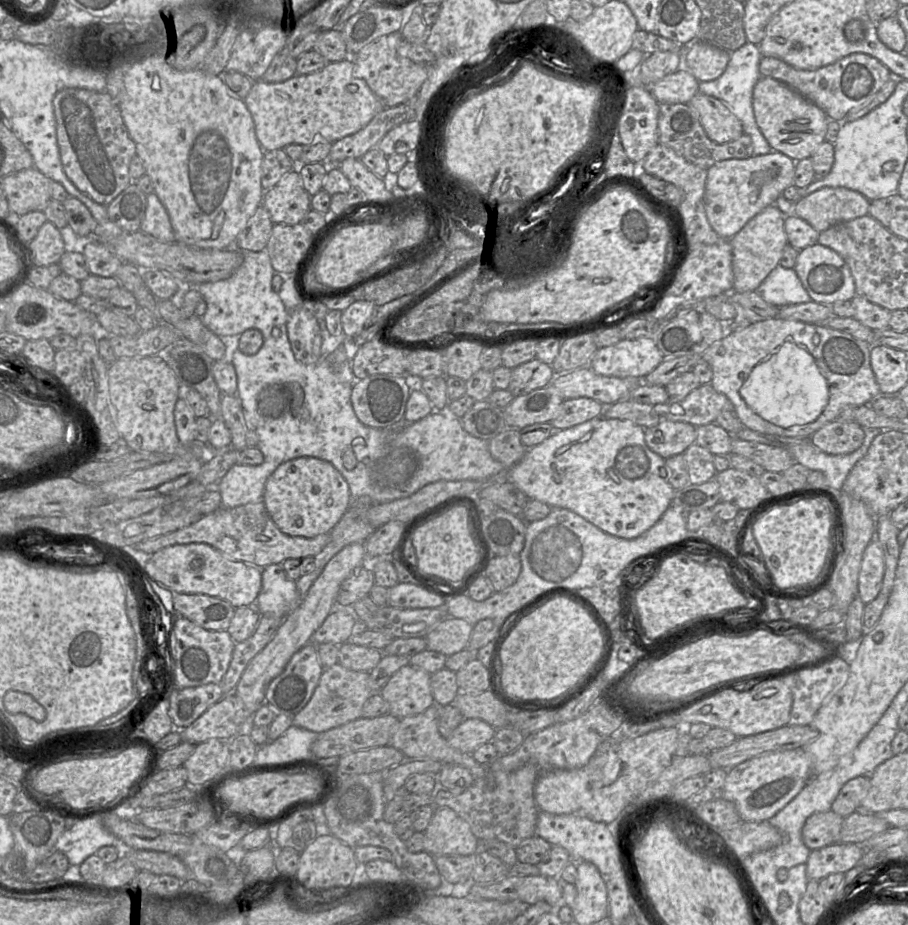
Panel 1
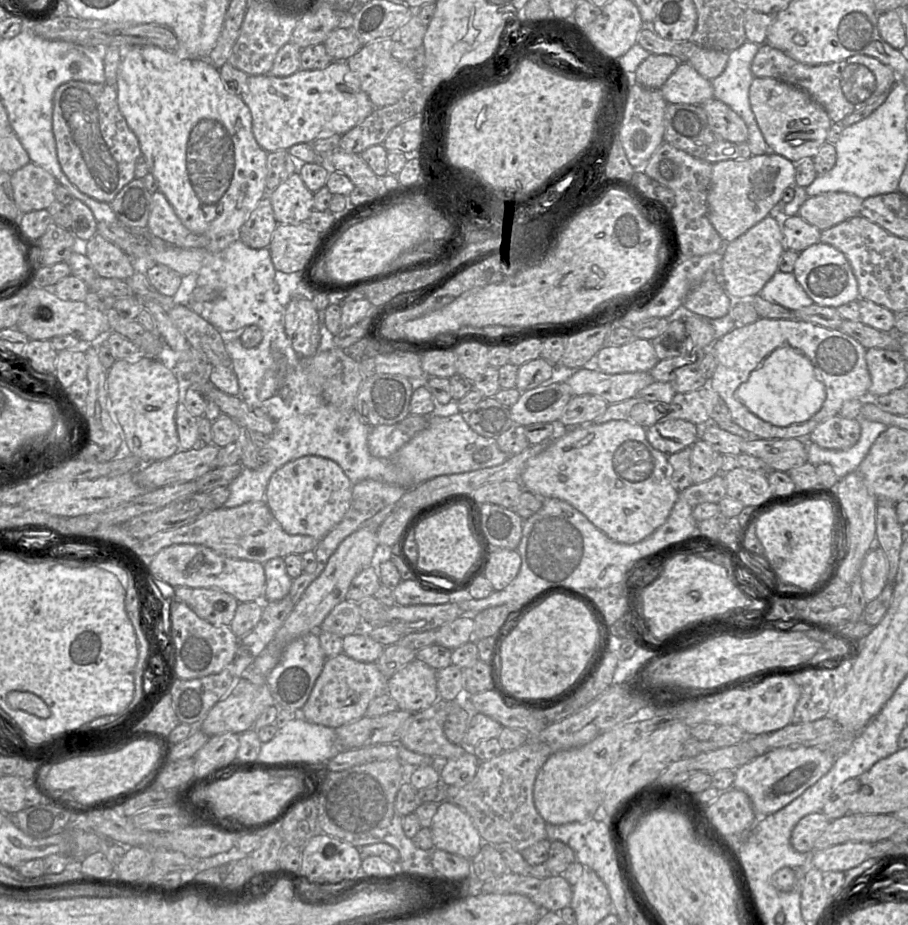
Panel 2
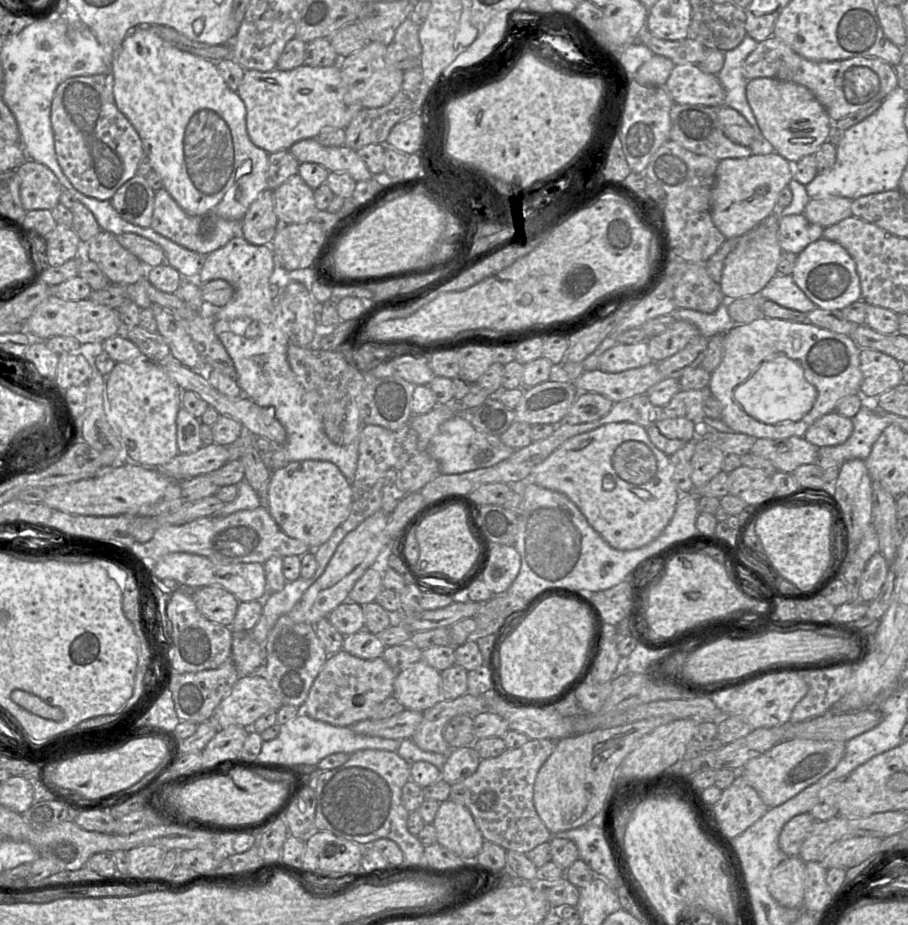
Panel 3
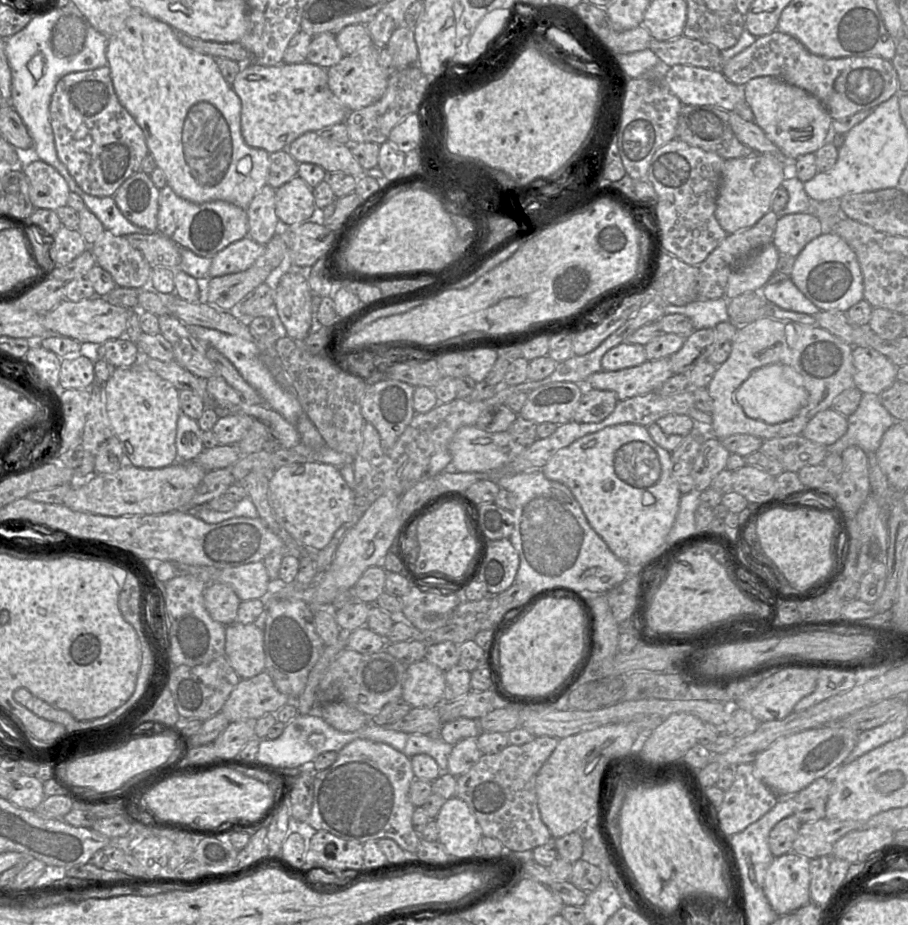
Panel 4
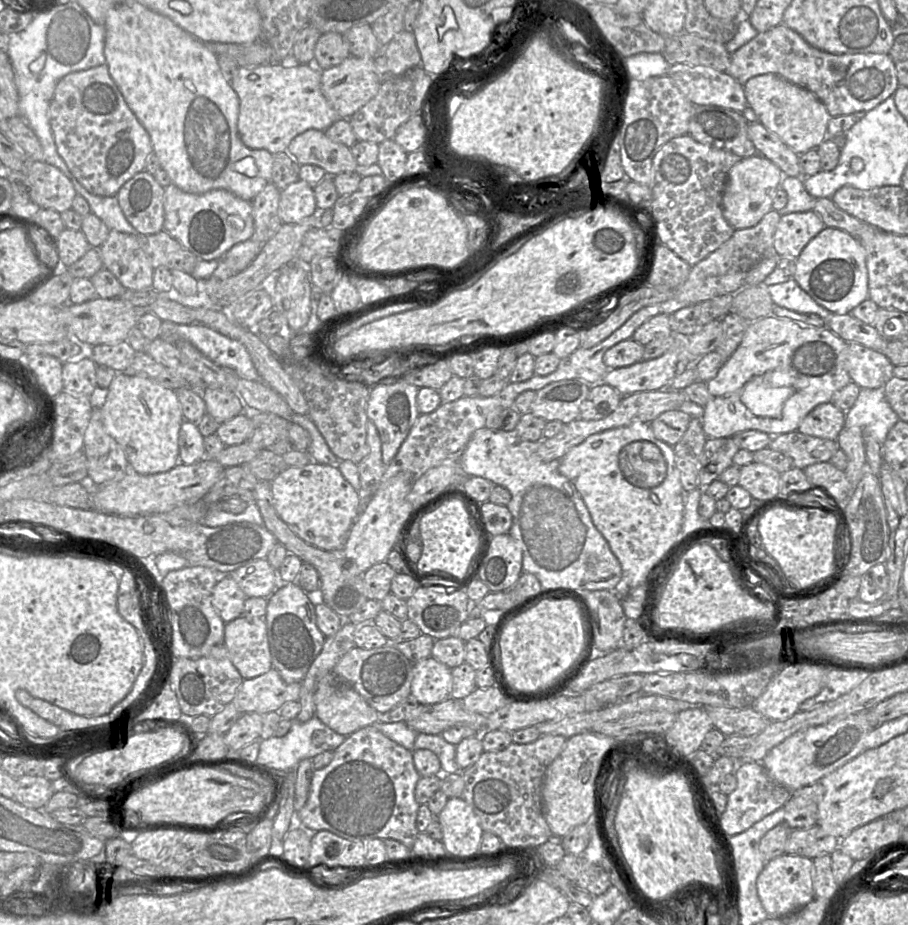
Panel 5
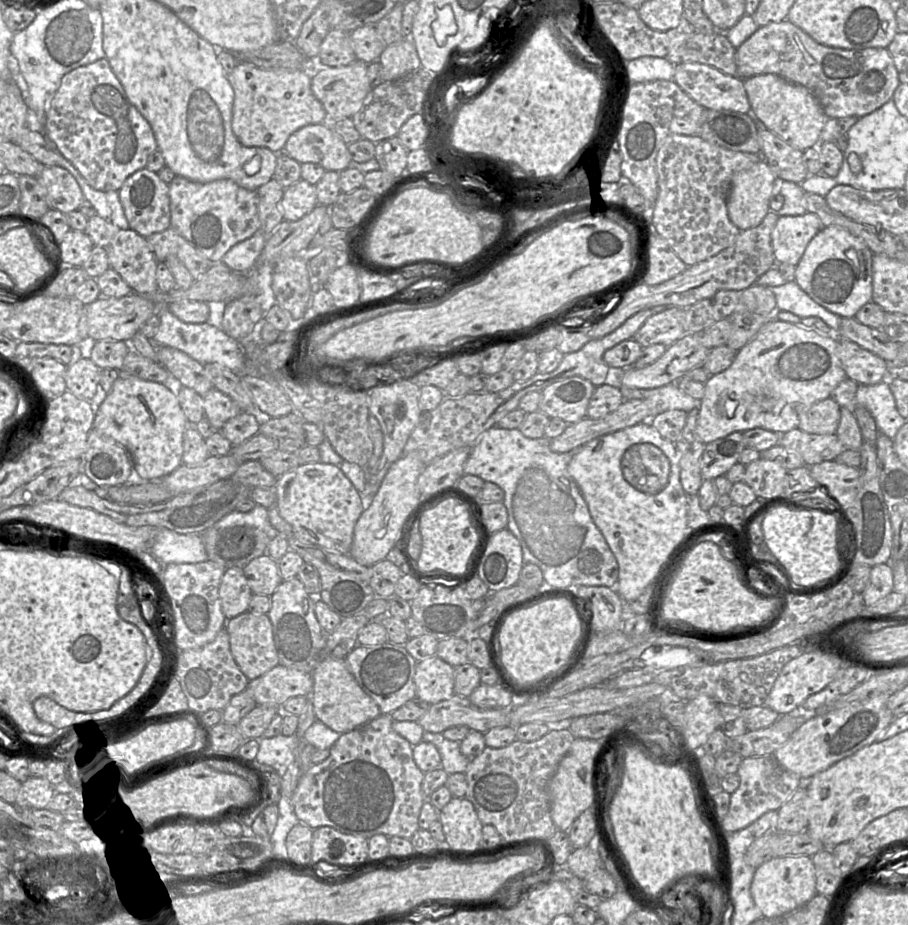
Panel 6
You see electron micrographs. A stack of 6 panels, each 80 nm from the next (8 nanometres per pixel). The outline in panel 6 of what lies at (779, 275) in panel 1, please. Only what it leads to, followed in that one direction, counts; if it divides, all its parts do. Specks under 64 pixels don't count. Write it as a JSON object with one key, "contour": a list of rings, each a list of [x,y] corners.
{"contour":[[[788,281],[780,286],[769,287],[777,301],[777,310],[791,312],[799,317],[818,317],[835,333],[841,323],[841,317],[815,302],[804,292],[796,281]]]}

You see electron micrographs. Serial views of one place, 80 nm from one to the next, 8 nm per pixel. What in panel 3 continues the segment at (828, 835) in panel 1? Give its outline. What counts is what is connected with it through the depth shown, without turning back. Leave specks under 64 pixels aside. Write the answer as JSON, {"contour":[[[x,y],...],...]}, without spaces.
{"contour":[[[802,813],[791,818],[782,828],[778,838],[780,849],[788,857],[798,857],[800,847],[811,832],[815,819],[810,813]]]}

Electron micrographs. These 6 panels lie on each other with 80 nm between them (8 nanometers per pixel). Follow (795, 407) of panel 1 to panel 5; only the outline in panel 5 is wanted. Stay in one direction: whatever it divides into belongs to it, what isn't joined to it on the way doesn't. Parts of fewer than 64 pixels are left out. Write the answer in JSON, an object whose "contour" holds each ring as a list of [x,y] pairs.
{"contour":[[[764,374],[764,381],[748,382],[741,390],[741,400],[755,415],[776,418],[781,415],[786,400],[794,393],[791,386],[771,383],[772,379]]]}

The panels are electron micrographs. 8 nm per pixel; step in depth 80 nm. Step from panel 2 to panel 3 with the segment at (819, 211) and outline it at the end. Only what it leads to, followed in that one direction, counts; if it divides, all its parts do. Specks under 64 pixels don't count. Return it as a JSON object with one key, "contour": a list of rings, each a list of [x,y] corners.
{"contour":[[[841,196],[811,198],[803,214],[810,222],[826,228],[852,216],[852,200]]]}

